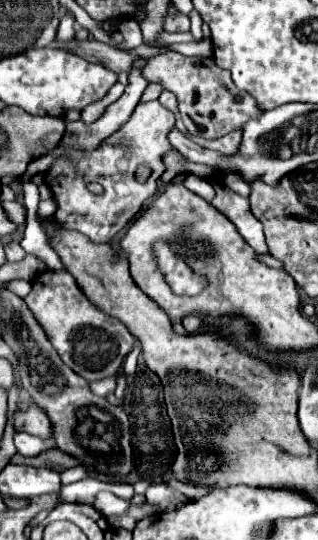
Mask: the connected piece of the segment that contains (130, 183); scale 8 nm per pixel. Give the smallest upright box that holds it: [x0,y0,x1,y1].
[44,100,174,242]

